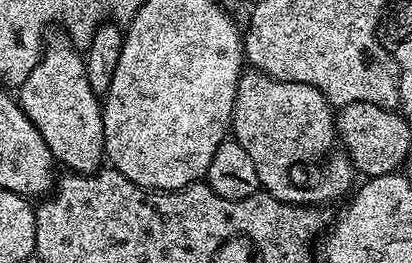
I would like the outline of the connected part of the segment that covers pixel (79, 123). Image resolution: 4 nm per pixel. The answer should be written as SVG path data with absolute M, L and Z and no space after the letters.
M59 32L50 33L45 40L40 61L31 70L31 75L18 87L17 99L24 114L35 124L35 128L44 138L48 150L52 152L56 163L61 163L72 173L92 174L102 167L105 158L105 133L101 116L99 96L91 91L87 81L86 66L82 53Z

